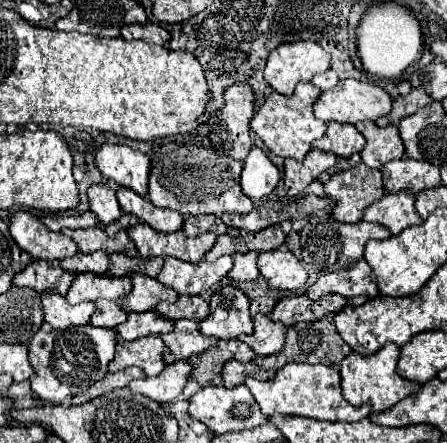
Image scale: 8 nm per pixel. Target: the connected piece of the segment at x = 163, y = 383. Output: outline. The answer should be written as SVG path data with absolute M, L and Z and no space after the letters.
M180 360L180 362L166 366L164 372L156 378L132 380L132 384L128 384L128 388L132 388L134 392L140 392L156 402L168 404L182 392L182 388L186 386L186 382L190 378L192 378L192 366L188 364L188 360Z

